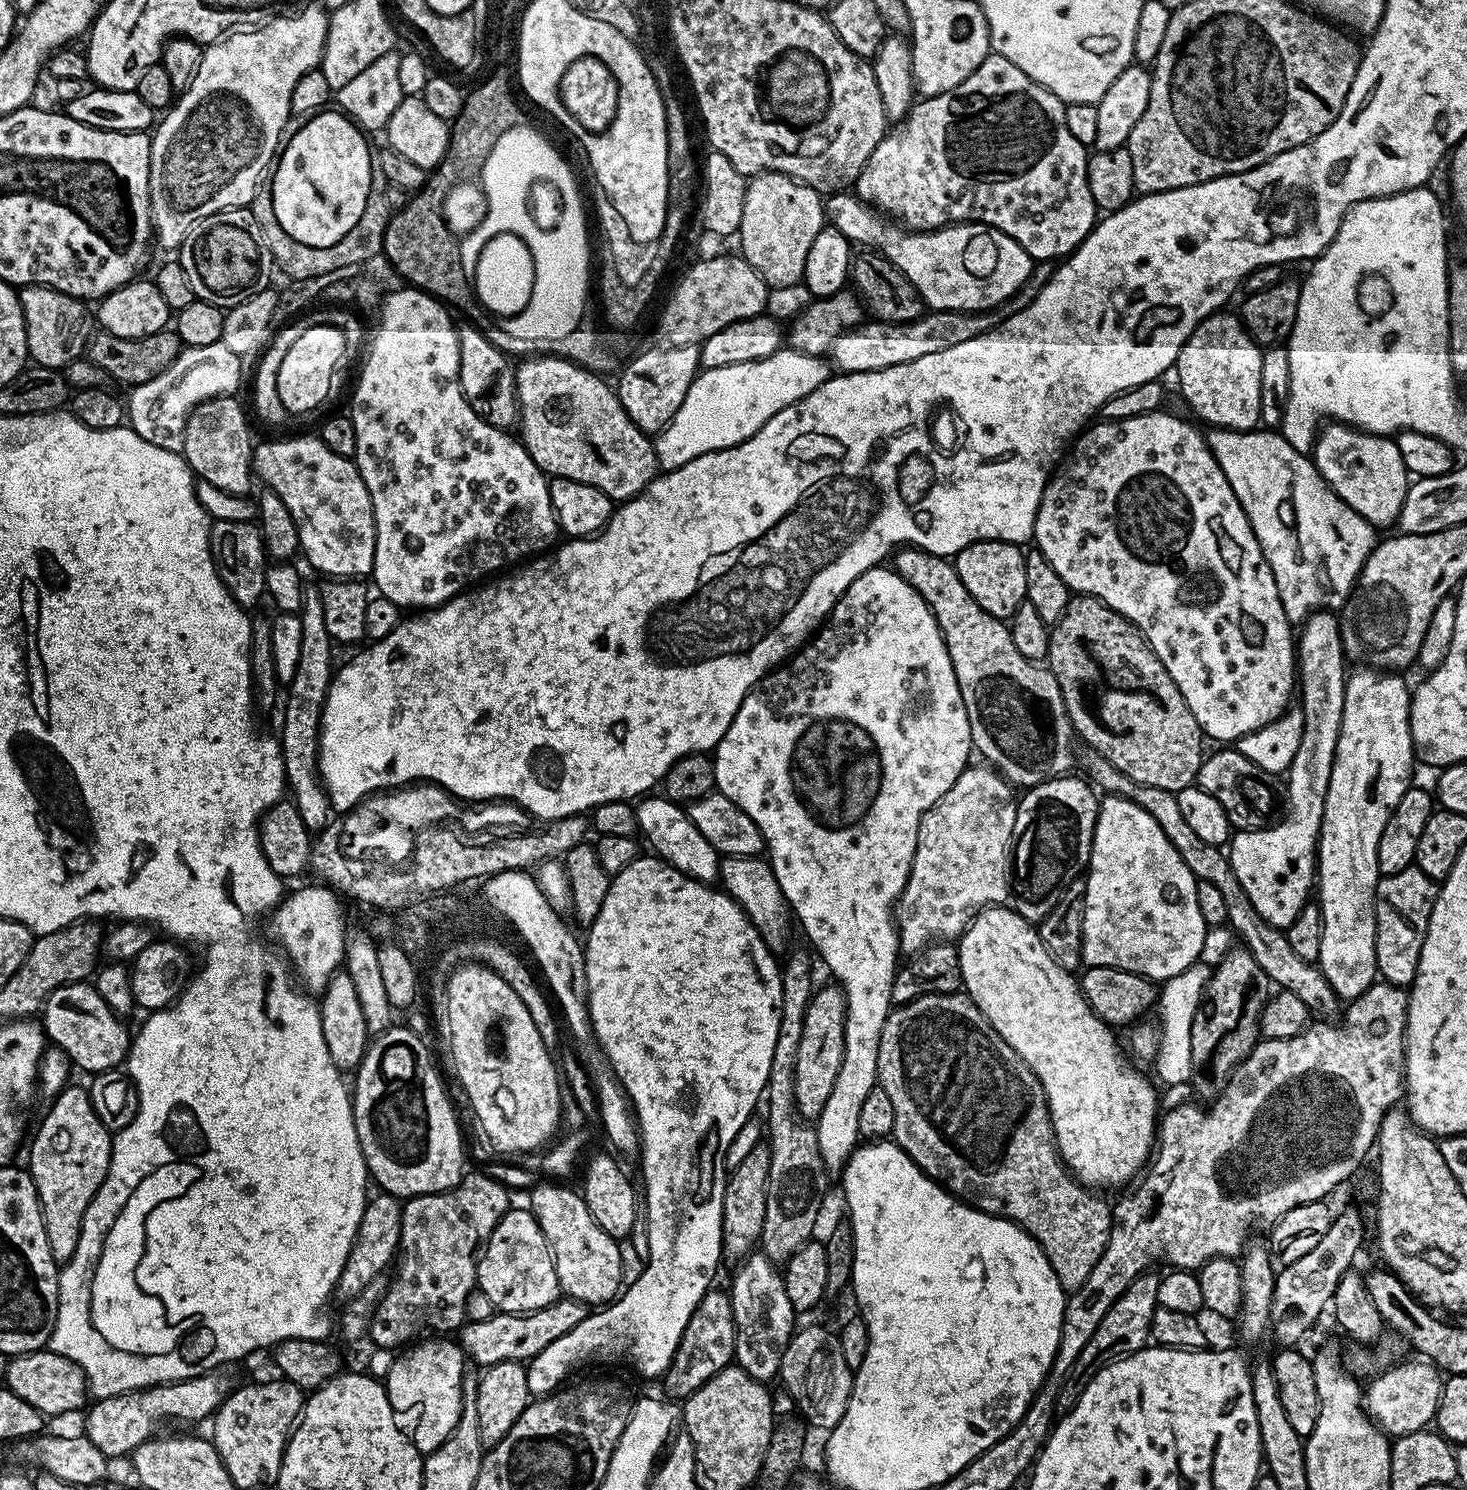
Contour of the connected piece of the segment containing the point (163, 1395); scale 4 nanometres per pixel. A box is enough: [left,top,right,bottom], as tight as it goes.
[85,1373,228,1460]

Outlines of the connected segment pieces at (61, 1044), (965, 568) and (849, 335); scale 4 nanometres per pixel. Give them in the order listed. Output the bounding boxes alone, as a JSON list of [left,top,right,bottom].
[[42,983,130,1074],[954,540,1026,621],[830,310,1001,373]]

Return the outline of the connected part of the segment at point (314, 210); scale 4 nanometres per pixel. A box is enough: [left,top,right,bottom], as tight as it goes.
[270,111,374,247]

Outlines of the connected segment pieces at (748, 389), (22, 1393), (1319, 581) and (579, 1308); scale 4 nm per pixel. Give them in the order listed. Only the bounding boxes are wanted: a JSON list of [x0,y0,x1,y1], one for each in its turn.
[[655,346,830,470],[2,1350,90,1418],[1206,430,1377,621],[478,1298,589,1369]]

